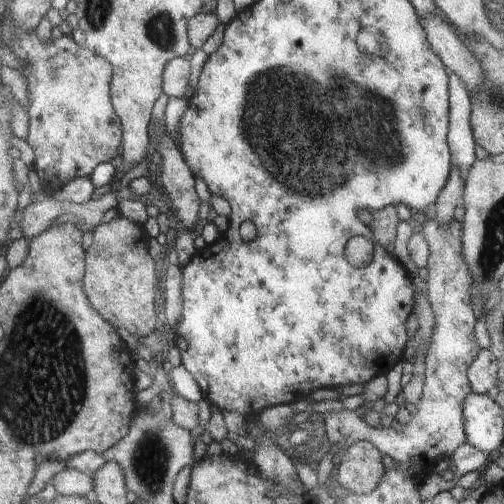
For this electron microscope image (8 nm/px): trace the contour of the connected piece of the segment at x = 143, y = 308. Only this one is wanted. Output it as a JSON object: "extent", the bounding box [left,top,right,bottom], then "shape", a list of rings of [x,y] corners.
{"extent":[84,216,157,337],"shape":[[[119,216],[101,223],[93,230],[93,242],[86,253],[84,291],[93,308],[105,317],[115,328],[127,329],[136,337],[150,337],[157,328],[157,271],[153,258],[147,252],[148,235],[141,224],[135,225],[127,218]]]}

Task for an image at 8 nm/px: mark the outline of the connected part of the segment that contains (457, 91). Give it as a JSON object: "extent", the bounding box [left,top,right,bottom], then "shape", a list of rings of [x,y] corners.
{"extent":[446,71,475,179],"shape":[[[447,71],[448,76],[448,131],[446,143],[451,160],[460,170],[462,179],[475,160],[470,124],[470,98],[458,76]]]}

